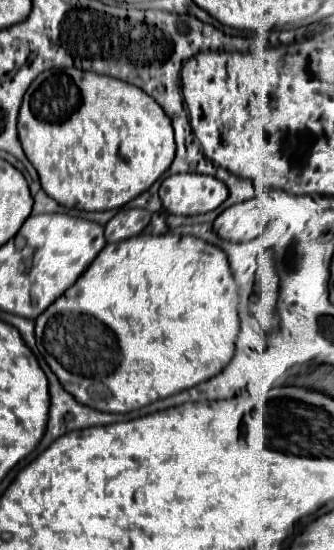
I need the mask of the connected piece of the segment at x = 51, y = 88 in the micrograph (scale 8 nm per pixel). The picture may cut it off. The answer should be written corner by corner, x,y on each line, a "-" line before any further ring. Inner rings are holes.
50,68
46,72
42,72
30,84
28,92
24,94
24,102
22,102
20,116
18,116
18,134
20,134
20,142
22,142
22,148
28,156
28,160
38,170
40,184
42,184
44,192
62,206
78,208
78,210
86,210
86,212
122,208
130,200
138,198
142,192
146,192
170,168
170,162
174,160
174,152
176,152
174,130
172,130
172,124
170,124
170,118
166,116
166,112
160,108
160,104
154,98
150,98
146,92
142,92
140,88
136,88
128,82
122,82
122,80
110,78
110,76
102,76
102,74
96,74
96,72
86,72
86,70
80,70
80,68
72,68
72,70
70,68

